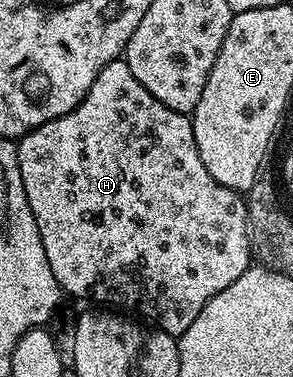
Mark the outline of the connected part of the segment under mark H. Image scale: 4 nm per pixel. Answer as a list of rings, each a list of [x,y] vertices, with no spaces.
[[[124,59],[107,63],[103,71],[91,83],[91,91],[73,108],[70,113],[59,119],[51,119],[16,142],[19,171],[23,175],[23,191],[27,191],[27,203],[31,203],[31,215],[35,215],[35,223],[39,227],[39,239],[43,239],[43,251],[47,251],[47,263],[51,263],[51,272],[61,284],[62,290],[73,297],[82,297],[85,303],[100,303],[105,307],[116,307],[121,311],[134,309],[146,317],[146,322],[179,339],[195,323],[195,315],[203,311],[203,307],[223,287],[231,287],[243,271],[251,267],[251,250],[249,248],[249,224],[245,210],[245,197],[236,189],[228,189],[215,179],[211,179],[211,171],[203,167],[203,159],[199,159],[199,151],[195,147],[192,120],[179,111],[171,111],[171,107],[163,107],[135,75],[127,67]]]

